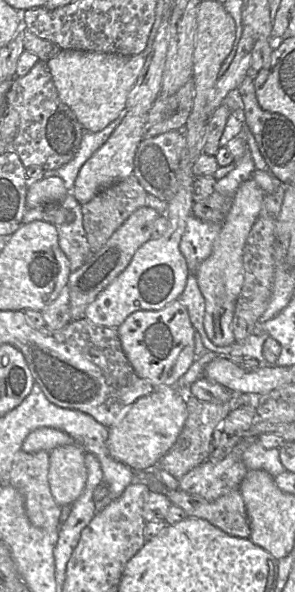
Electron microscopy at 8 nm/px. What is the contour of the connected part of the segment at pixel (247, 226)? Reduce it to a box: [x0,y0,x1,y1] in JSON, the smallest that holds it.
[194,178,264,346]

